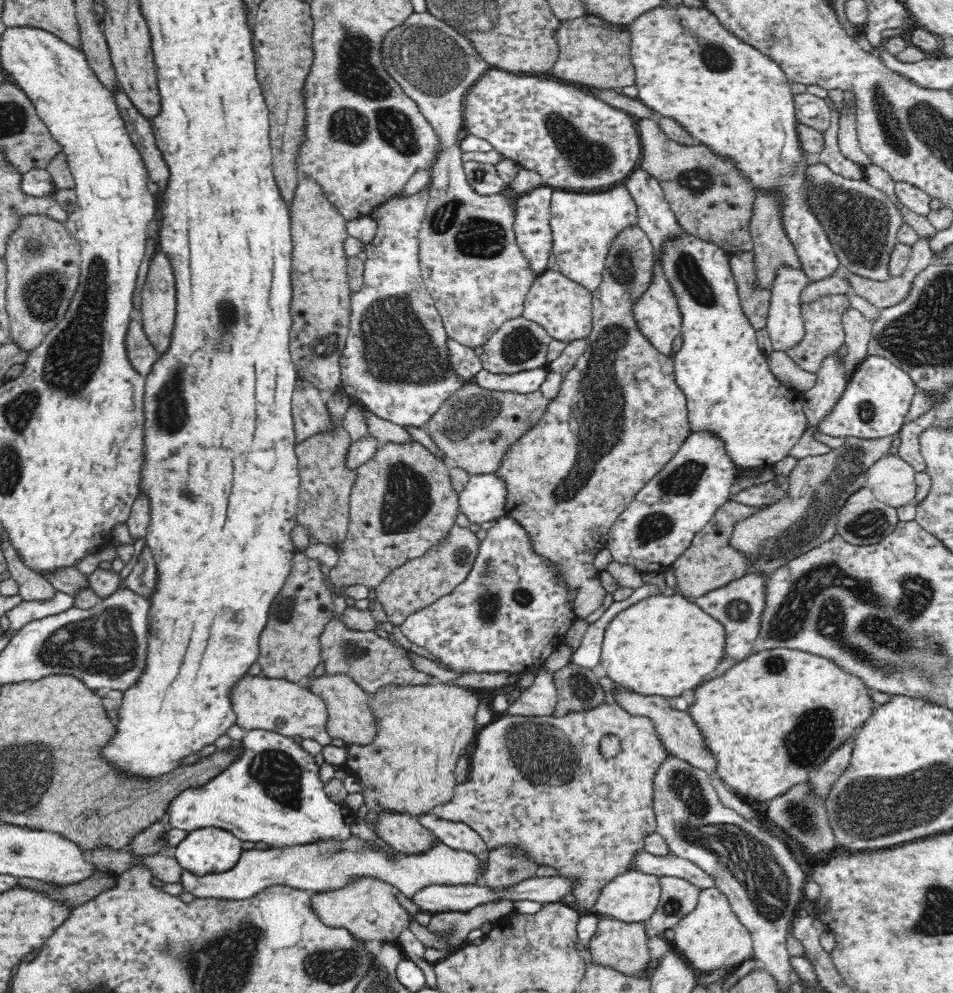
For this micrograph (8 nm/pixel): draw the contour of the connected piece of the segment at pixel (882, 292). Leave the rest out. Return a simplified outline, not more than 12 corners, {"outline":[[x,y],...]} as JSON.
{"outline":[[842,265],[833,274],[879,309],[900,302],[911,285],[900,276],[867,279]]}

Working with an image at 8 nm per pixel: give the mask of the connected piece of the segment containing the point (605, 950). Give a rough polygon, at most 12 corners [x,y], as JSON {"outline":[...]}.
{"outline":[[599,920],[586,964],[628,977],[651,973],[642,923]]}

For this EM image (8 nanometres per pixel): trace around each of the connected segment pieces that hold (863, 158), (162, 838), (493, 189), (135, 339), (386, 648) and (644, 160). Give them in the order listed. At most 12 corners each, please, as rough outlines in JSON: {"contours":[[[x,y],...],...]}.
{"contours":[[[855,109],[839,117],[838,148],[861,167],[873,164],[860,148]],[[162,819],[124,848],[135,858],[174,856],[172,825]],[[470,160],[463,169],[473,191],[501,194],[508,186],[496,165]],[[137,315],[129,322],[125,347],[129,363],[144,378],[159,356]],[[333,614],[321,640],[325,674],[376,694],[428,674],[390,639]],[[637,125],[640,168],[685,231],[751,252],[757,194],[705,144]]]}

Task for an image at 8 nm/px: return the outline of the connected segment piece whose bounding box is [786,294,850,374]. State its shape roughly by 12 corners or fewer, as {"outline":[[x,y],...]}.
{"outline":[[844,294],[801,304],[806,336],[786,353],[815,374],[845,344]]}

